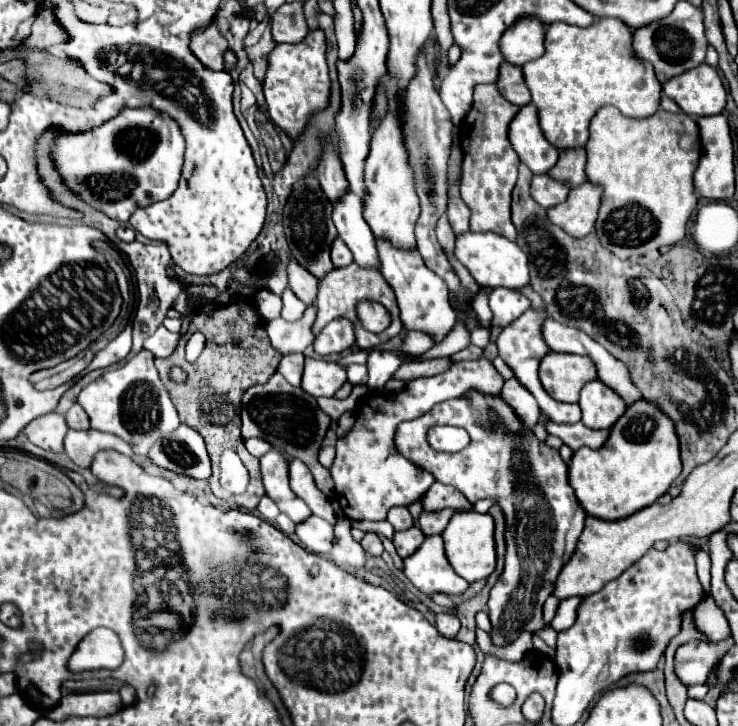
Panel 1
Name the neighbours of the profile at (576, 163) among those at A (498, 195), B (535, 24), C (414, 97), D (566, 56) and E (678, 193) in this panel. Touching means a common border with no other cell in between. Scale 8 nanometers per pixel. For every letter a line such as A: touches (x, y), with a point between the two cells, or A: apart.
A: apart
B: apart
C: apart
D: touches (572, 148)
E: touches (585, 163)

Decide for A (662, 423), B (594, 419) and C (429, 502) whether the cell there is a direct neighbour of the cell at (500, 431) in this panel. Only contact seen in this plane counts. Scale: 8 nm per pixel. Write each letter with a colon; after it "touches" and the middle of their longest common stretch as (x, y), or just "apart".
A: touches (574, 491)
B: apart
C: touches (456, 489)

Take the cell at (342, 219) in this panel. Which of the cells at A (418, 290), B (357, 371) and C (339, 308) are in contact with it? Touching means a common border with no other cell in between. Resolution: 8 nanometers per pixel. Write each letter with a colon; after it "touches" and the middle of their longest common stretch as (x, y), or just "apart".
A: touches (376, 252)
B: apart
C: touches (364, 266)

